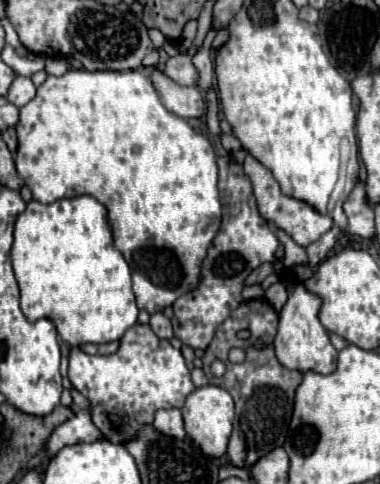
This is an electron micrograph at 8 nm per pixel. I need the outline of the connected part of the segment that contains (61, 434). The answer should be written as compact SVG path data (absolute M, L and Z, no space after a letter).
M77 411L75 417L67 419L65 423L61 423L51 439L45 443L43 453L47 459L55 457L63 447L67 445L75 445L75 443L93 443L101 439L101 433L97 431L97 427L91 423L91 415L89 411Z

